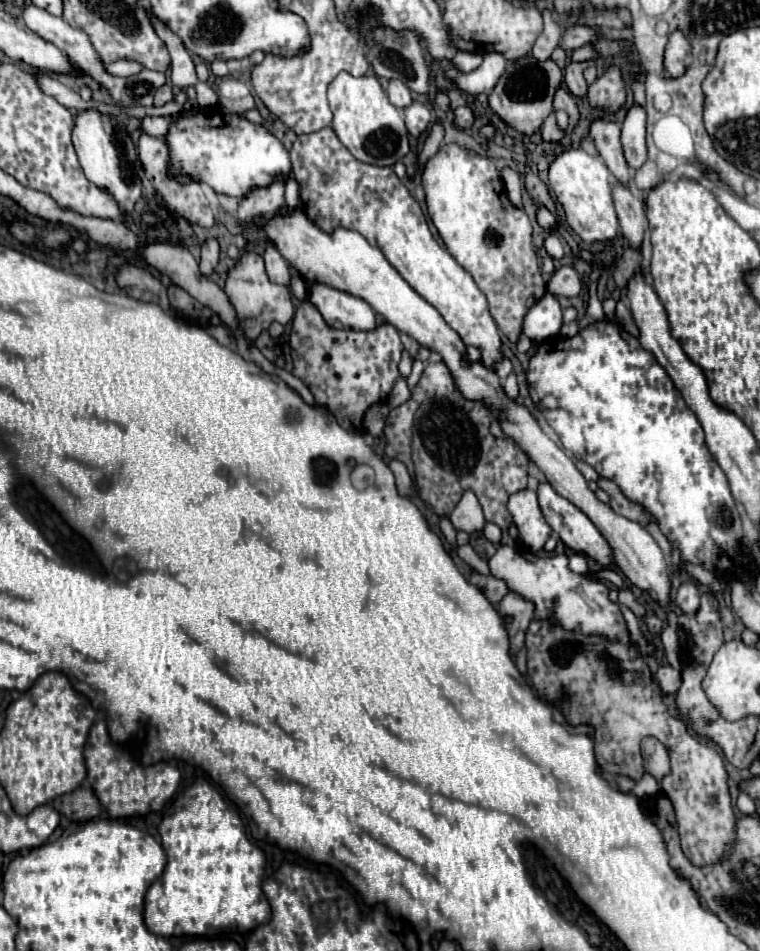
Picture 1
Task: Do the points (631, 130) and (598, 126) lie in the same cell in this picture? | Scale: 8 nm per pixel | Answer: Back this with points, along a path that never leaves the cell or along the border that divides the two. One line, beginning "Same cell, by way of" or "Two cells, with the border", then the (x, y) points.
Two cells, with the border (621, 124), (622, 148), (629, 169), (633, 173)

